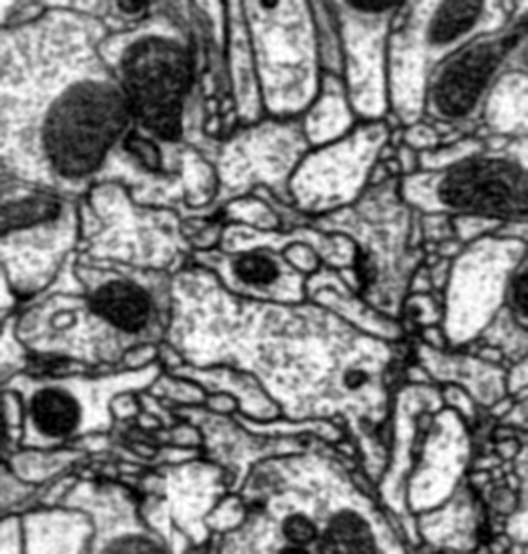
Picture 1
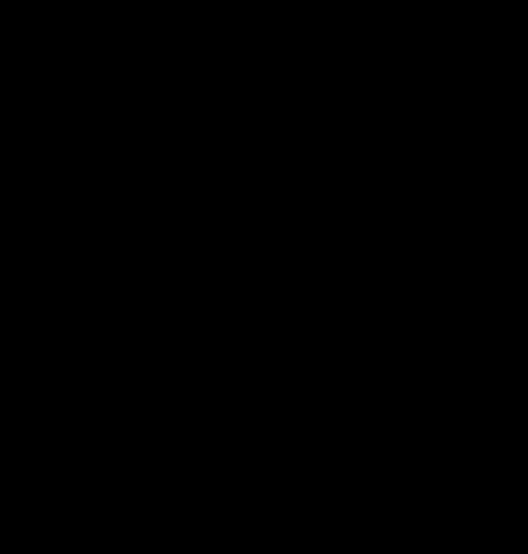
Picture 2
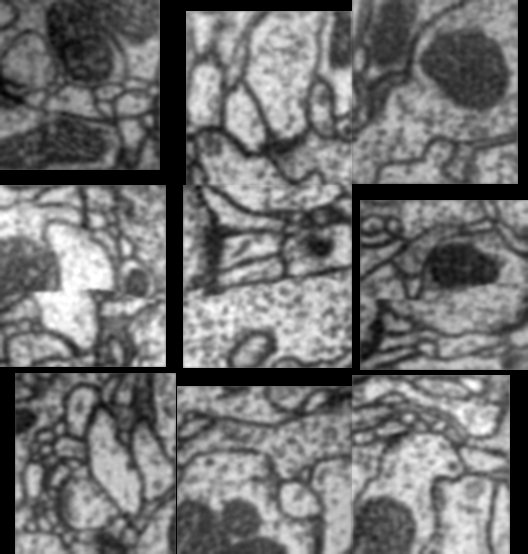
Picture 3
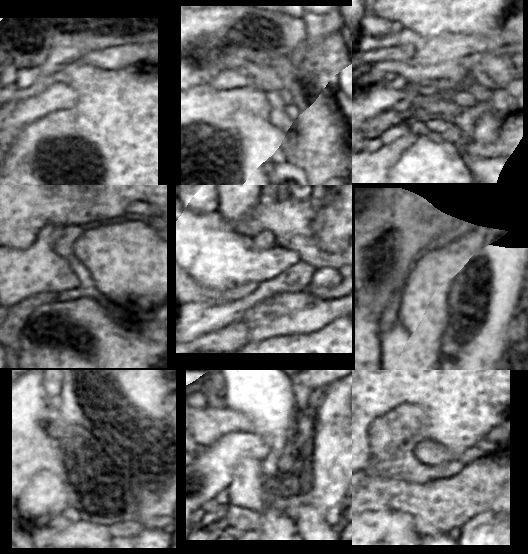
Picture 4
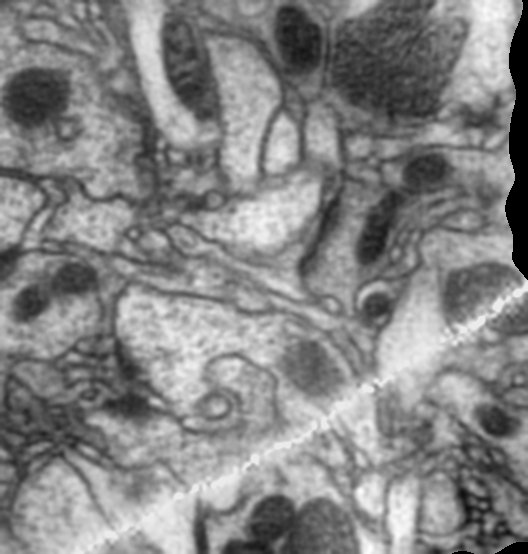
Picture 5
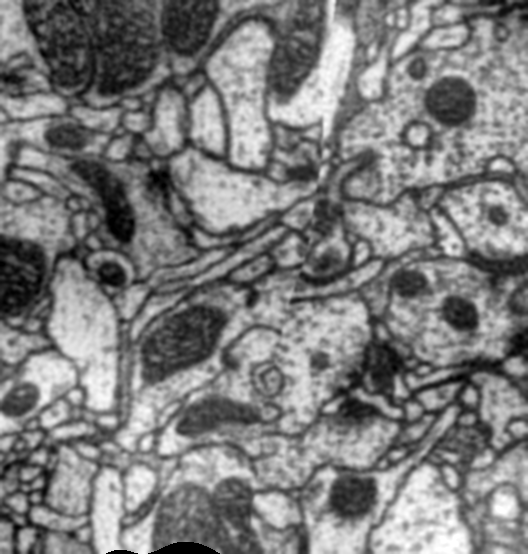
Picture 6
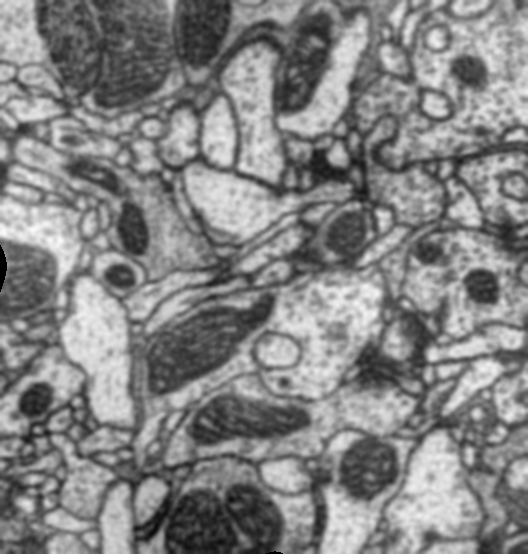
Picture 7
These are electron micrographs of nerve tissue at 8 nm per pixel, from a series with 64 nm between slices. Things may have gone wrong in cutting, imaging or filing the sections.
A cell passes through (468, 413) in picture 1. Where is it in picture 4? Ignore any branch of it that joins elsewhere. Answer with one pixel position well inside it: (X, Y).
(246, 491)

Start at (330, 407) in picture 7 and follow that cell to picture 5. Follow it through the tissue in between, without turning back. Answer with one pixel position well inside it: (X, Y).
(135, 437)

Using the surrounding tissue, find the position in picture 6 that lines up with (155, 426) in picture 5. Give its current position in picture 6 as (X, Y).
(329, 432)

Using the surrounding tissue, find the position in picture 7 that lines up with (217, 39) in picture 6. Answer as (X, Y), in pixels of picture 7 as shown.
(230, 43)

